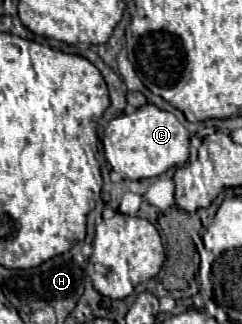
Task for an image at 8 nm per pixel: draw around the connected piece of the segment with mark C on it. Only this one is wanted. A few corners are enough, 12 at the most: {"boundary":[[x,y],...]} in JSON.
{"boundary":[[147,103],[109,121],[115,173],[139,181],[183,165],[189,133]]}

